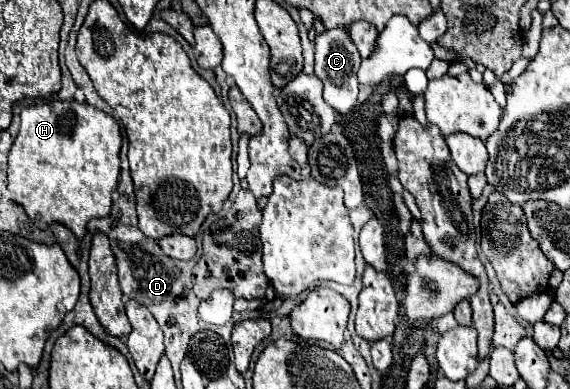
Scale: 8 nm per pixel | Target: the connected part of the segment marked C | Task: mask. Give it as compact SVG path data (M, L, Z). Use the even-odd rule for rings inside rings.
M339 25L335 29L327 29L323 33L317 33L315 37L315 75L323 81L325 91L323 99L339 113L349 113L357 101L357 71L361 67L361 53L355 47L355 43L349 37L349 31L345 25Z

